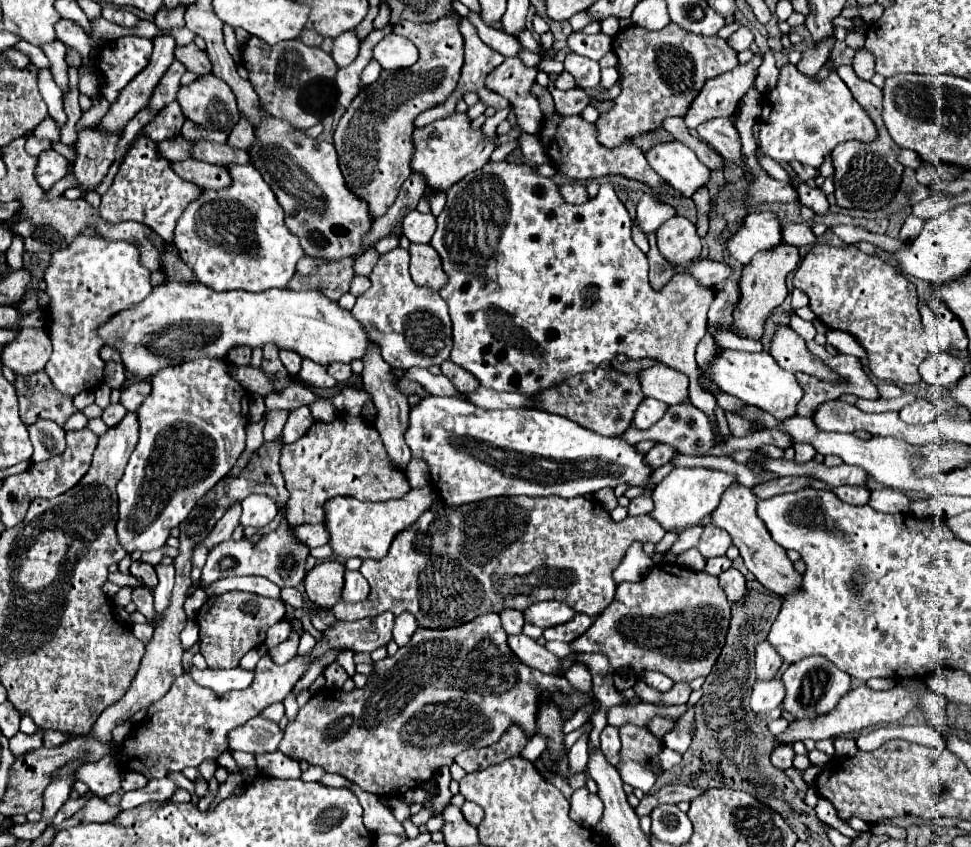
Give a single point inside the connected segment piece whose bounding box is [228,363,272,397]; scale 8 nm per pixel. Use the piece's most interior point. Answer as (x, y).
(254, 380)

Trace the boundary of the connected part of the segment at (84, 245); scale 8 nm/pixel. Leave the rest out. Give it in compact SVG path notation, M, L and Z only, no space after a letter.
M84 231L66 249L52 253L52 263L44 275L52 305L46 313L46 323L52 333L52 357L44 371L54 389L66 397L76 397L82 391L92 391L104 381L104 361L98 357L102 339L96 335L98 325L112 315L128 309L150 293L150 271L138 263L138 249L124 241L108 241L96 231Z

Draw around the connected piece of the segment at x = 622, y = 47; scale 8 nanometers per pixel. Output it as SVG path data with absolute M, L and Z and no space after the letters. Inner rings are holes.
M670 23L660 31L646 31L636 25L620 29L614 37L614 53L618 55L618 67L622 69L622 91L616 97L614 107L596 121L598 141L604 147L616 147L624 137L636 137L658 129L668 115L684 117L688 105L708 79L738 65L736 51L730 49L724 39L718 35L694 35L676 23Z

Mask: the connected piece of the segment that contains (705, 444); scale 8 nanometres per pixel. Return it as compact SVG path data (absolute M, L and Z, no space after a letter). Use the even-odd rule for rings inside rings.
M690 399L684 401L682 405L670 405L668 411L664 413L662 421L654 423L650 429L637 430L636 427L631 426L620 438L629 444L637 444L645 440L668 443L668 445L674 445L676 451L686 453L686 455L706 455L712 447L720 445L720 443L716 441L716 427L712 425L710 417L708 417L704 411L700 411L698 407L694 407L694 403L692 403Z

